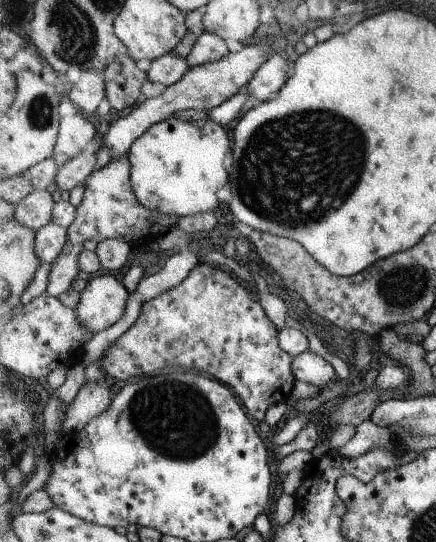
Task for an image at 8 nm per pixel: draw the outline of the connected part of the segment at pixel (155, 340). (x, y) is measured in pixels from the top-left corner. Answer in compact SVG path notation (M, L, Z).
M198 264L190 277L174 289L159 295L143 305L142 315L136 325L127 331L110 349L104 359L103 372L108 380L128 380L134 377L155 375L173 369L199 370L232 385L240 399L258 421L270 405L287 403L295 386L291 365L293 357L278 347L278 329L266 317L260 303L244 289L240 278L208 264Z

